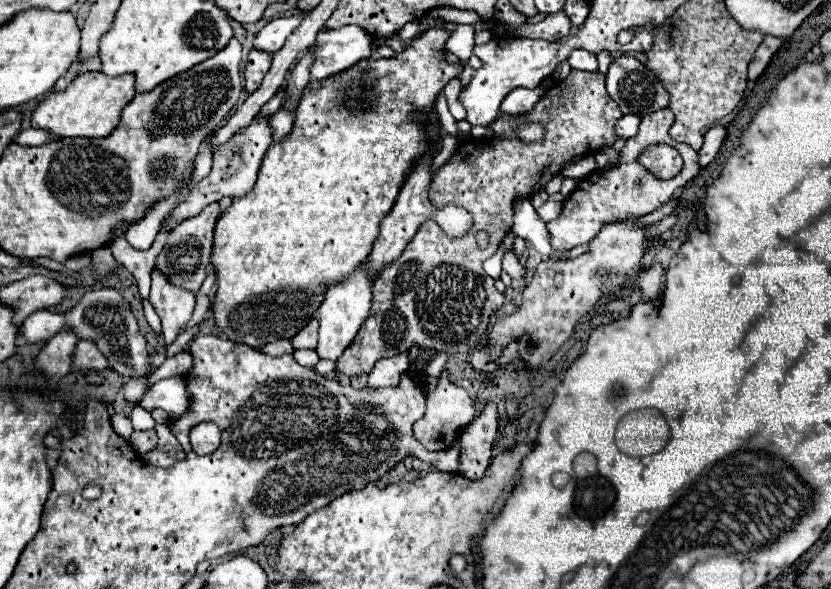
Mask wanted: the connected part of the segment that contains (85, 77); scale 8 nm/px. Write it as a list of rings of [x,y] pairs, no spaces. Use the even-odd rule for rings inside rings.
[[[100,71],[82,73],[64,91],[48,93],[32,113],[32,127],[50,131],[54,137],[106,137],[118,123],[122,109],[134,99],[134,75],[110,77]]]

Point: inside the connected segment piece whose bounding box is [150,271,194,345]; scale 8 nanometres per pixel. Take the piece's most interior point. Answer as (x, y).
(174, 306)

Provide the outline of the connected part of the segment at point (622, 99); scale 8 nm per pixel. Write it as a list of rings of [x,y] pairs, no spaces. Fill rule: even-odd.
[[[616,57],[606,75],[608,95],[620,105],[624,115],[648,115],[668,107],[668,95],[662,83],[634,57]]]

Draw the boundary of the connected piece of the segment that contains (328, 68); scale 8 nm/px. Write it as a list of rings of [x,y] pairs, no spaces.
[[[346,25],[332,31],[322,29],[312,45],[312,77],[322,81],[346,71],[360,59],[368,59],[372,53],[370,41],[370,35],[366,35],[358,25]]]

